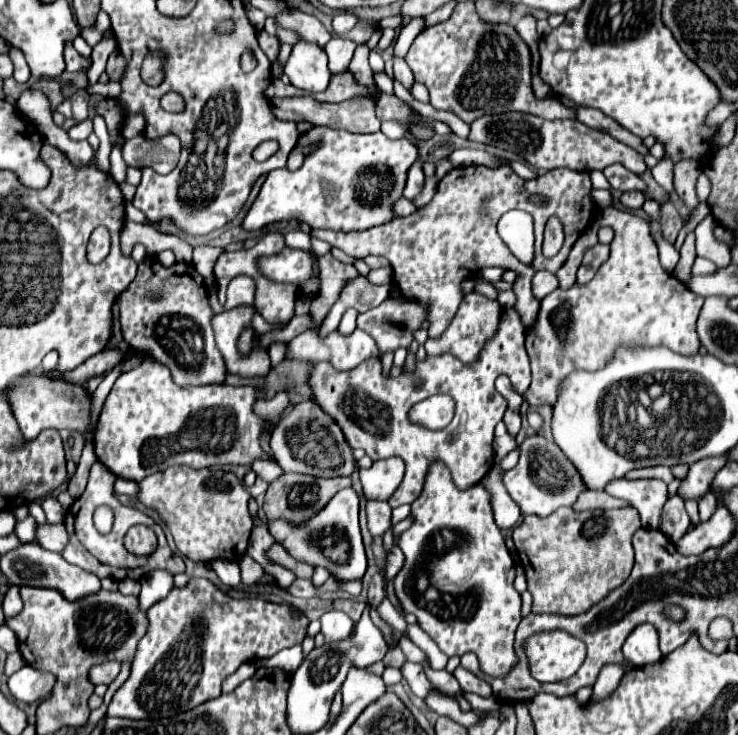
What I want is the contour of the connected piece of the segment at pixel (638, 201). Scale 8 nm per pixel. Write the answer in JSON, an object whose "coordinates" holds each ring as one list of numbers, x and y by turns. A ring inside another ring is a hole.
{"coordinates":[[627,191,621,195,621,203,627,209,641,209,645,203,645,197,641,191]]}

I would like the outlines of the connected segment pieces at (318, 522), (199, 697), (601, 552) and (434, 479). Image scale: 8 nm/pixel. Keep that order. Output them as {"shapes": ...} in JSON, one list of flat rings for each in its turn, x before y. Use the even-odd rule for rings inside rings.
{"shapes":[[[351,487,339,491,319,513,315,513,307,521,291,523,287,519,273,519,267,521,267,527,275,543,283,545,293,559,311,567,325,567,329,575,339,583,361,579,367,569,365,549,359,531,359,497]],[[195,577,189,581,187,587,173,589,165,599,157,601,147,611,147,619,149,625,145,635,137,643,131,675,113,695,107,707,107,717,159,719,195,709,197,705,219,697,223,679,235,673,239,665,255,659,269,659,281,649,301,643,303,637,307,635,307,625,309,625,309,619,305,615,295,615,291,607,281,607,265,599,233,599,227,593,219,591,209,579,195,579]],[[635,507,609,509,609,511,575,511,557,509,551,517,523,517,519,527,513,529,513,541,525,569,527,591,533,595,533,613,553,613,553,615,579,615,605,599,613,589,621,587,633,567,633,545,631,537,641,527,639,513]],[[438,460,429,465,423,491,411,505,411,517,411,527,399,537,397,543,405,553,405,565,393,579,393,589,399,599,401,611,413,613,417,617,417,625,437,643,437,647,447,657,473,651,485,673,509,673,517,663,513,655,513,637,521,621,521,597,513,587,513,559,509,555,509,549,505,547,501,529,493,521,489,493,481,483,465,491,458,490,450,480,449,469],[417,579,429,579,429,583,439,593,413,593]]]}

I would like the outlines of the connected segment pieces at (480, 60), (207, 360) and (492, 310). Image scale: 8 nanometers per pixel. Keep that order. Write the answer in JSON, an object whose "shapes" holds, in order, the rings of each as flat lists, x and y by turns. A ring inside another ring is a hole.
{"shapes":[[[473,1,459,3,447,21,423,29,405,55,415,81,429,89,429,103,453,111,465,123,503,111,535,113,543,119,575,119,575,113,555,99,537,99,531,89,531,53,509,23,483,21]],[[147,255,143,263,139,263,139,271,133,283,123,293,119,293,117,305,121,335,125,343,135,349,149,349,159,363,169,367,171,377,177,385,225,383,227,367,223,355,215,345,215,333,211,327,215,313,209,305,209,291,191,263,175,263,173,267,163,267,155,255],[183,275,189,275,191,279,181,279],[151,289,163,293,163,299,151,301,147,297]],[[469,293,467,297,463,297,457,315,453,317,451,325,435,339,427,339,425,349,429,355,441,355,441,353,449,353,453,357,457,357,463,363,471,363,479,357,481,347,485,345,485,341,497,331,499,325,499,317,501,317,503,309,499,307,497,301,487,299,481,293]]]}

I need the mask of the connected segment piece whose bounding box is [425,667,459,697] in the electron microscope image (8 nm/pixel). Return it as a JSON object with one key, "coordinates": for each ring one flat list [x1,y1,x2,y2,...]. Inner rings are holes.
{"coordinates":[[427,667,427,669,425,669,425,673,427,673,429,681,431,681,435,687,443,689,443,691,445,691,445,693,449,693,449,695,459,697,459,683,455,681,455,677,453,677,449,671,435,671,435,669]]}

